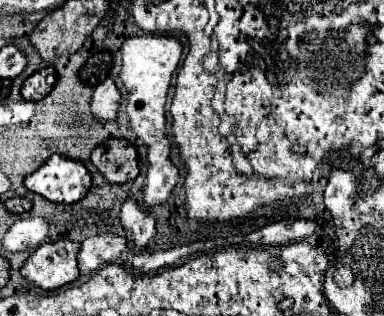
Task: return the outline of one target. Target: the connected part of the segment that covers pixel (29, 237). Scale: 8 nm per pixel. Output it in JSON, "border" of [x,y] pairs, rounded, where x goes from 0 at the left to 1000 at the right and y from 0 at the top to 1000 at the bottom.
{"border":[[[107,684],[44,696],[8,747],[8,791],[60,797],[96,785],[122,747],[122,703]]]}

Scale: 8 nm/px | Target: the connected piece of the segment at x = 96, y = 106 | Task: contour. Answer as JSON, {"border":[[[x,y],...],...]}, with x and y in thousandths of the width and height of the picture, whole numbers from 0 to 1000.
{"border":[[[294,253],[263,259],[237,304],[237,361],[253,386],[289,386],[305,367],[315,297]]]}

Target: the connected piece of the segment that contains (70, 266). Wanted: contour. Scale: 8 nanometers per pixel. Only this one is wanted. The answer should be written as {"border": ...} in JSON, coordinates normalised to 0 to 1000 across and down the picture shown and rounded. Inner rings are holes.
{"border":[[[185,759],[107,772],[55,842],[55,873],[112,918],[143,918],[201,886],[201,797],[206,772]]]}

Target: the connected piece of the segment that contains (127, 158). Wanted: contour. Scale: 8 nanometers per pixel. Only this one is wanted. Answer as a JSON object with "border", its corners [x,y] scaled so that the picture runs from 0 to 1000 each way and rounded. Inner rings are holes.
{"border":[[[273,443],[237,481],[237,513],[284,582],[326,582],[357,563],[357,475],[331,443]]]}

